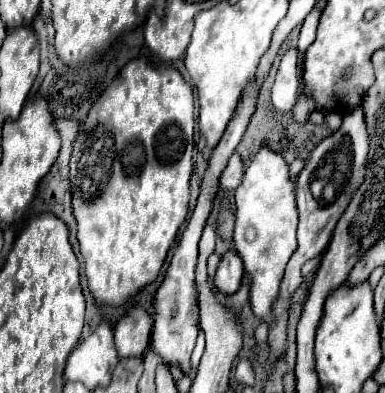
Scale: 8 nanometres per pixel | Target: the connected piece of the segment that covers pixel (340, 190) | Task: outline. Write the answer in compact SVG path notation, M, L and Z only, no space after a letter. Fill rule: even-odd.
M353 109L351 113L347 113L343 117L341 129L331 133L329 137L325 137L309 153L309 157L305 159L305 167L297 175L295 203L297 203L297 211L299 211L299 227L297 227L299 247L297 247L295 255L291 257L291 261L287 263L280 285L279 297L277 303L275 303L275 319L277 321L269 329L269 345L271 345L271 357L273 357L273 359L269 359L269 369L271 369L273 361L277 361L285 353L287 301L289 301L291 293L297 289L297 285L301 285L303 282L301 268L311 257L317 257L319 253L323 253L327 249L327 245L331 241L331 233L333 233L339 217L343 215L343 211L349 205L349 201L351 201L353 193L357 191L357 187L361 185L361 179L365 179L367 149L369 149L369 141L367 141L367 129L365 129L365 121L363 121L363 113L361 113L361 109ZM317 181L323 183L321 195L311 193L311 187Z

